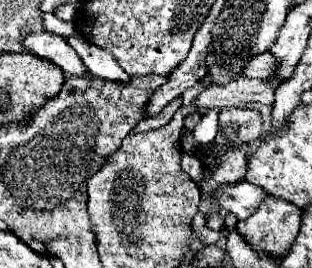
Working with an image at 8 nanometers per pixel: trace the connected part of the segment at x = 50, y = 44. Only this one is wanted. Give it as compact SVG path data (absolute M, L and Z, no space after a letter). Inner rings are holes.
M31 32L31 34L21 38L21 44L29 52L35 52L35 56L51 60L53 64L57 64L65 74L77 74L77 76L89 74L87 68L83 66L83 62L79 60L77 52L57 34Z

